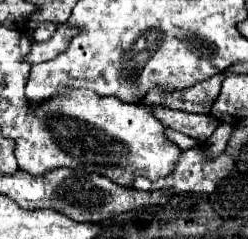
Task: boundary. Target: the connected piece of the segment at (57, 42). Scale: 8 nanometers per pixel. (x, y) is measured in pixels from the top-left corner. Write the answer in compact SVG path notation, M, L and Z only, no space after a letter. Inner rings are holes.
M57 25L55 35L43 43L33 41L31 45L31 53L27 53L27 63L43 63L49 61L51 57L63 53L63 49L67 47L67 41L71 41L71 37L75 37L75 33L79 33L79 29L63 29L63 25Z

